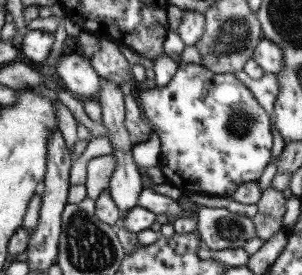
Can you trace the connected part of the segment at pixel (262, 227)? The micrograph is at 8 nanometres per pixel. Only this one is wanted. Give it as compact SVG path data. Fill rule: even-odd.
M271 185L261 190L257 205L257 213L250 220L255 227L255 237L263 241L271 238L277 231L282 230L282 217L285 211L285 198L281 191L277 191Z

